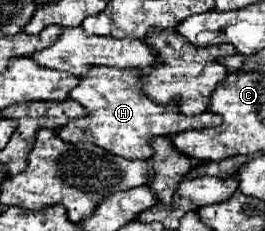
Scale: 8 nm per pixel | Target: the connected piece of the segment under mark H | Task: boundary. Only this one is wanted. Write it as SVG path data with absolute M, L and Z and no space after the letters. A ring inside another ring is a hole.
M108 66L90 68L90 74L84 76L80 84L70 92L70 98L88 108L90 116L72 120L68 126L56 130L58 136L64 142L72 144L92 142L116 156L148 160L154 152L150 148L150 140L156 136L172 136L194 128L214 128L222 124L222 118L212 112L204 112L200 116L186 116L178 110L176 102L168 102L162 106L154 100L148 100L148 96L140 88L142 78L138 76L140 70L118 70Z

